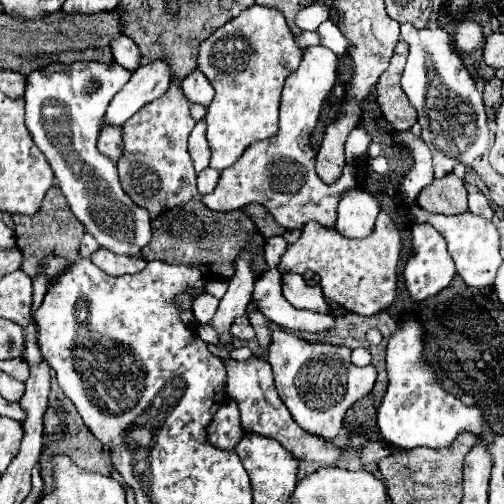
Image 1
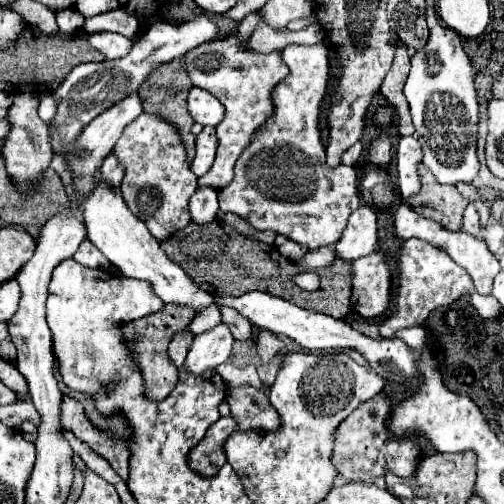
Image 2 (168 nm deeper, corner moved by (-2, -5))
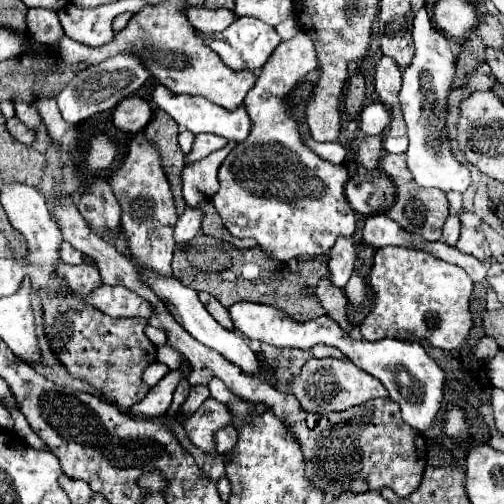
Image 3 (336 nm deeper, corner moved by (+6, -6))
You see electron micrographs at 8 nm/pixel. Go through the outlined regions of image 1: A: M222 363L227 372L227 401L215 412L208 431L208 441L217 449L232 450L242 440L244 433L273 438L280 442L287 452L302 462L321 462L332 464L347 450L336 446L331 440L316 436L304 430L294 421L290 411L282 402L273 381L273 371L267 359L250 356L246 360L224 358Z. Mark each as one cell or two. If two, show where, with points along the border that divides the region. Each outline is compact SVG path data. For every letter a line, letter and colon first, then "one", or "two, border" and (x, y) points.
A: two, border (228, 398), (237, 406), (241, 428), (245, 432)

